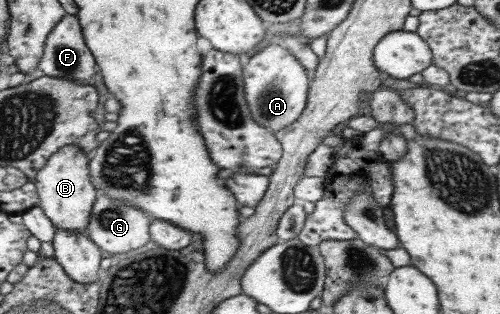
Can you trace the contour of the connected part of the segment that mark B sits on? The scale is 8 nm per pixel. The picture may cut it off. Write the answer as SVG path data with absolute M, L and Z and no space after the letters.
M62 147L49 159L38 174L39 206L53 221L56 229L87 233L98 200L97 187L93 182L91 158L80 147Z

